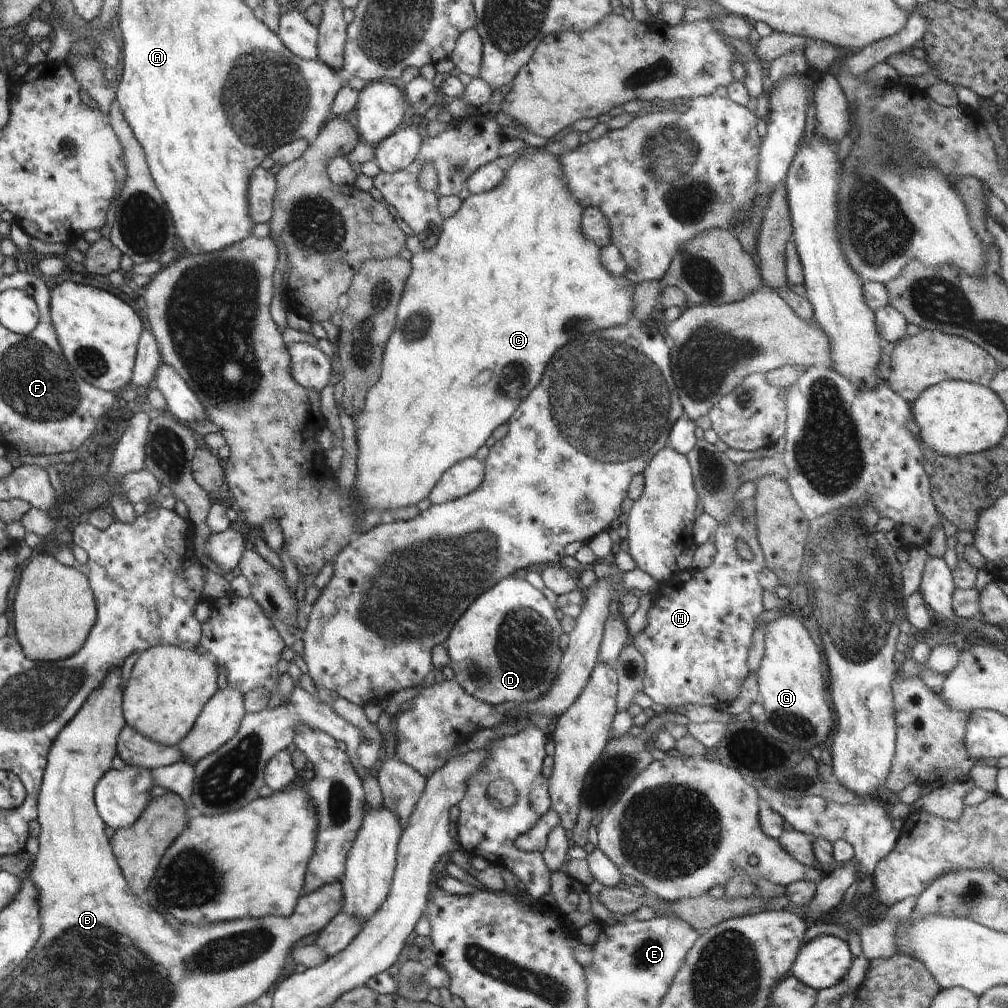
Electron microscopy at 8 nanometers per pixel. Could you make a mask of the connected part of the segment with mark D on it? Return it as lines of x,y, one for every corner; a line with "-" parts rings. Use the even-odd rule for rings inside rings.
510,575
483,592
476,606
470,606
451,630
444,647
449,654
448,666
454,671
455,681
468,694
493,707
504,702
522,704
539,700
558,680
558,664
563,658
558,646
560,634
560,620
556,618
556,612
544,594
526,579

